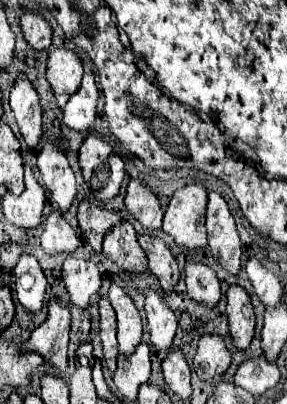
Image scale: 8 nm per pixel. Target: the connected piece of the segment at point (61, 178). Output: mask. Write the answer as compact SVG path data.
M46 143L46 147L38 153L38 169L52 201L62 213L66 213L76 197L74 171L70 169L66 155L62 151L54 151L52 143Z

